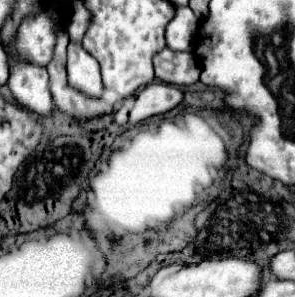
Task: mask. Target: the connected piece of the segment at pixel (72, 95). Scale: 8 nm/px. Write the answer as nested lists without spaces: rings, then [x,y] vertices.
[[[59,26],[55,30],[55,50],[53,58],[47,64],[49,72],[49,90],[53,96],[53,104],[73,116],[73,118],[93,118],[93,116],[103,116],[107,112],[113,112],[113,106],[107,104],[103,98],[91,98],[77,88],[69,86],[67,82],[67,72],[65,72],[65,52],[69,44],[69,34],[65,26]]]

